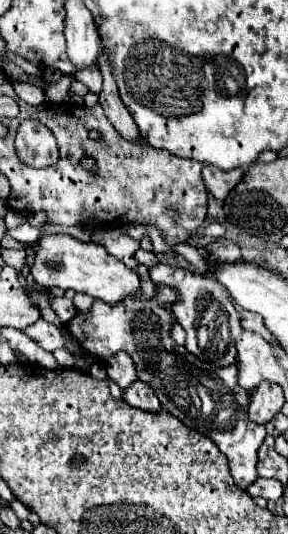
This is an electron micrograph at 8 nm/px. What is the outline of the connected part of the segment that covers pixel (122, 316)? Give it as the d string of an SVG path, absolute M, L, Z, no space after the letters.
M143 279L143 295L139 295L139 299L127 299L127 303L119 303L119 307L111 307L107 303L95 301L89 311L79 311L69 321L67 327L69 327L71 335L77 339L77 343L81 345L81 349L99 361L105 361L107 357L115 355L117 351L127 351L135 359L137 377L141 381L149 383L149 387L153 387L163 409L167 409L171 415L181 419L187 427L195 429L201 435L215 441L215 445L221 449L221 453L229 459L231 475L233 475L237 487L247 489L259 477L257 475L257 451L265 439L265 427L259 427L249 421L249 415L247 415L249 399L247 399L247 395L243 395L243 391L239 391L235 367L211 367L209 363L203 363L201 359L195 359L191 353L187 353L185 347L175 345L173 339L169 337L173 317L167 315L167 311L159 311L159 307L155 307L155 299L151 299L151 295L155 295L153 283L151 283L151 279Z

